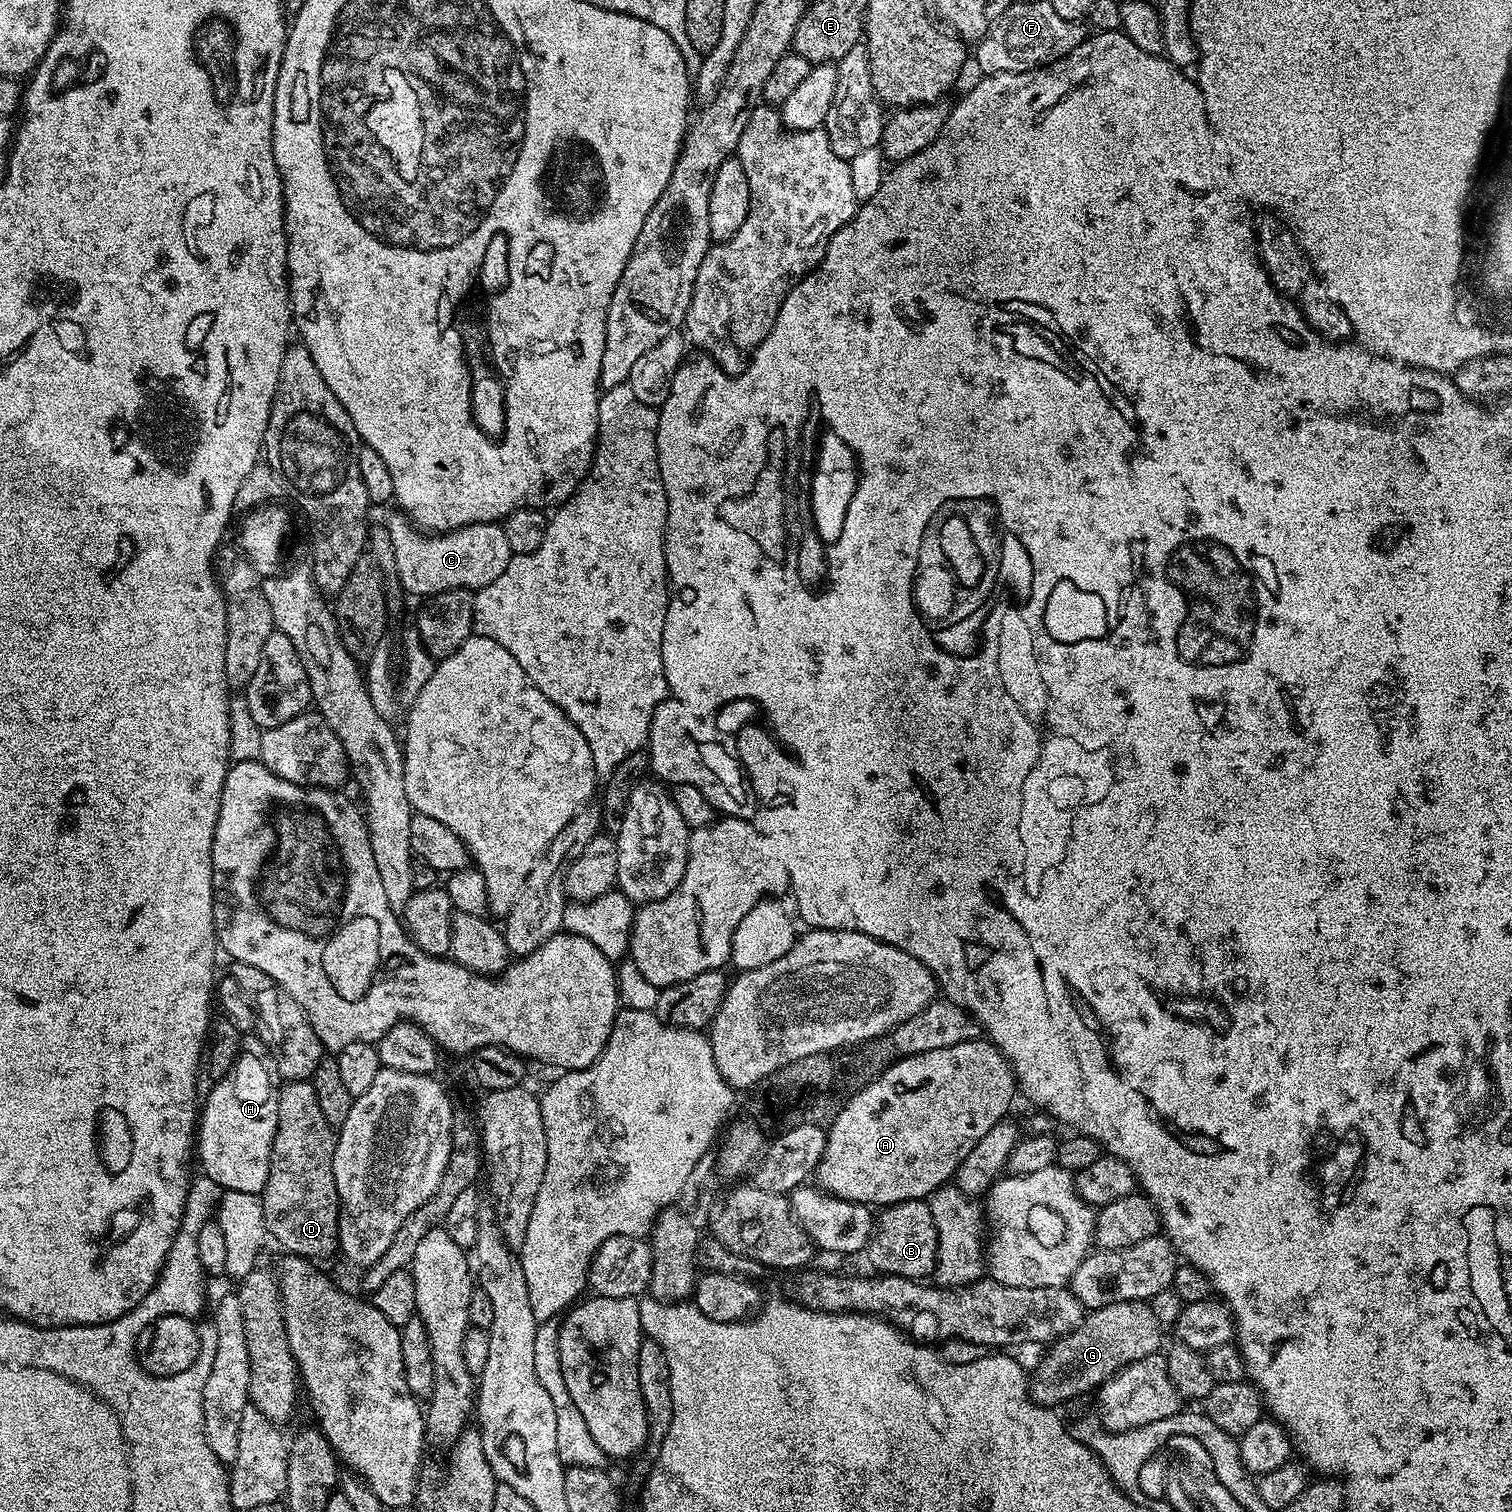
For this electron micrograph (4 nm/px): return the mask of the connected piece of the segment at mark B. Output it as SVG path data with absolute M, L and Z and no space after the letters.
M927 1199L903 1200L879 1209L866 1249L868 1264L877 1268L874 1269L877 1273L923 1281L936 1271L937 1252L938 1230L934 1230L934 1218Z

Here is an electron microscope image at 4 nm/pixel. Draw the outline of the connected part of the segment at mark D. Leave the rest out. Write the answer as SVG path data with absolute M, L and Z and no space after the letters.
M290 1080L280 1089L278 1126L270 1154L270 1174L260 1197L267 1235L285 1249L285 1253L301 1258L328 1256L338 1248L340 1234L340 1199L334 1182L334 1150L337 1129L326 1122L318 1106L318 1094L311 1080Z

